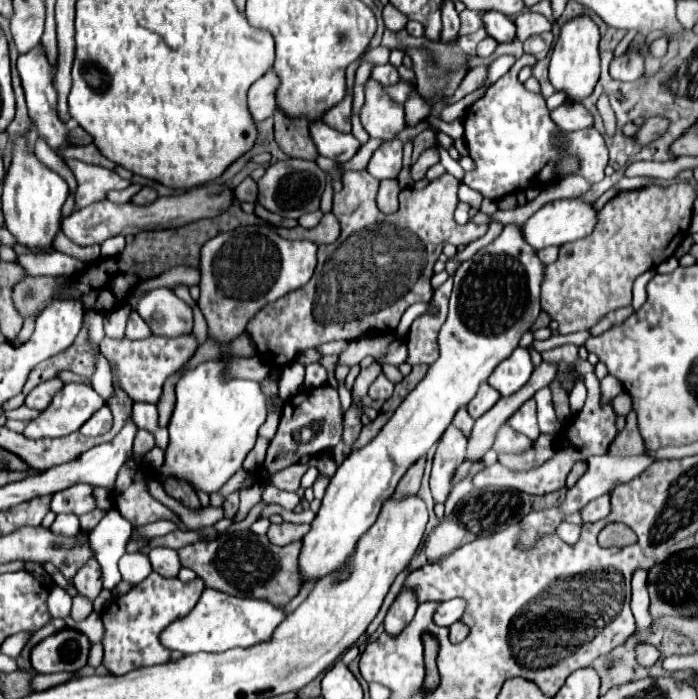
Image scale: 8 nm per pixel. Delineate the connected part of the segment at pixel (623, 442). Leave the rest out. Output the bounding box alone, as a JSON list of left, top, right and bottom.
[608,412,644,454]

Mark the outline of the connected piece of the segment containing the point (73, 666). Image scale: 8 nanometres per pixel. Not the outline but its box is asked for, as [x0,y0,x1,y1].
[30,628,90,674]

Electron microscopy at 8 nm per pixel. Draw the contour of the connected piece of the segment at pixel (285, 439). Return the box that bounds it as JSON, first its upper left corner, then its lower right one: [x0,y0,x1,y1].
[260,382,344,510]

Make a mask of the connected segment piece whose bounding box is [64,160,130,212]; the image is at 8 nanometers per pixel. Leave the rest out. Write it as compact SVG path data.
M64 160L66 166L72 170L76 178L76 192L74 192L74 212L90 206L92 202L106 200L110 190L124 190L130 186L128 180L122 180L116 172L110 172L102 166L92 166L80 160Z

